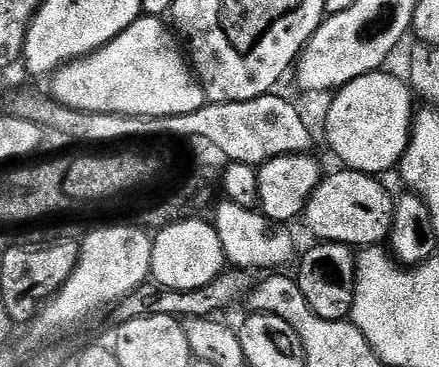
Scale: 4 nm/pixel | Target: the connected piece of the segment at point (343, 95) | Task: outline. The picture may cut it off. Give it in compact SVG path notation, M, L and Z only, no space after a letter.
M386 69L368 72L358 76L350 83L338 88L326 111L326 139L334 143L334 155L342 159L346 155L345 166L352 171L363 171L366 175L381 176L381 171L390 171L402 162L402 154L410 143L410 129L416 114L415 96L412 94L410 84L405 78L399 77L391 83L386 83L390 75Z

